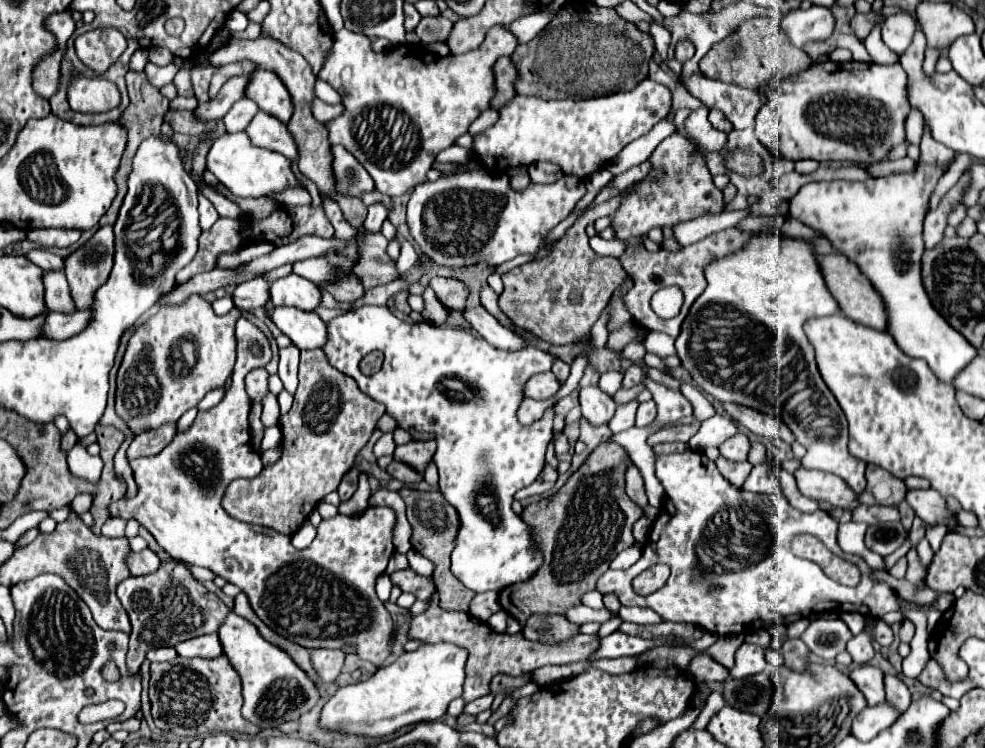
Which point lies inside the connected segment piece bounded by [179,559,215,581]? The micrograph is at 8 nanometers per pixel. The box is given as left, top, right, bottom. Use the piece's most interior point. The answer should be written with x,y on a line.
202,574

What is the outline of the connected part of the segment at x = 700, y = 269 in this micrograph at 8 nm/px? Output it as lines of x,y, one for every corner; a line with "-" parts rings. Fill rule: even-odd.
729,227
725,231
719,231
715,235
709,235
693,245
687,245
683,247
681,251
677,253
669,253
665,249
657,251
657,253
649,253
645,247
643,249
633,249
633,243
627,245
627,251
623,253
621,257
621,263
625,267
625,271
629,271
633,277
635,277
635,287
627,293
627,307
629,311
635,315
635,323
639,323
641,327
645,329
655,329
655,331
663,331
671,337
677,337
679,335
679,327
681,327
681,321
685,319
689,307
693,305
693,301
703,293
703,289
707,287
707,279
705,279
705,267
709,263
713,263
713,259
723,259
727,255
731,255
733,251
739,251
745,247
745,243
749,239
753,239
755,233
751,231
741,231
739,227
-
667,285
677,285
683,295
685,295
685,303
681,307
681,313
673,319
661,319
655,315
655,311
651,309
651,297
655,291
659,291
661,287
667,287

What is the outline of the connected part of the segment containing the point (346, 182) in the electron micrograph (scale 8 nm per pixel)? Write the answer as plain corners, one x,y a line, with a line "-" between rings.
333,145
333,171
337,177
337,191
349,193
355,197
361,197
365,191
373,191
375,183
369,179
369,173
349,151
345,151
341,145

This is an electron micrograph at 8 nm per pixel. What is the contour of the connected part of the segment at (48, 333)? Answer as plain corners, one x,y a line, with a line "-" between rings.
75,311
73,315
63,313
47,313
45,323
41,325
43,339
69,339
71,335
77,335
81,329
85,329
89,323
89,311

